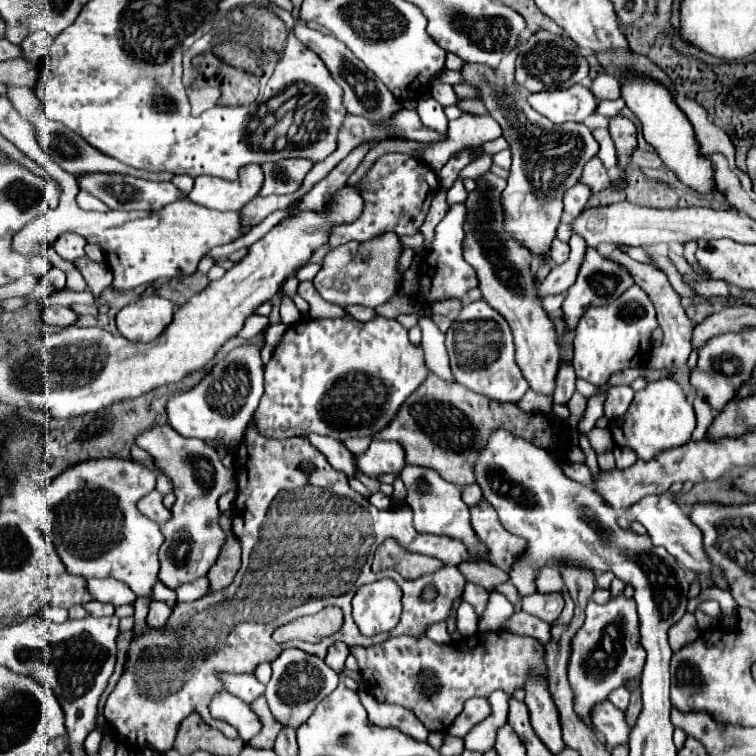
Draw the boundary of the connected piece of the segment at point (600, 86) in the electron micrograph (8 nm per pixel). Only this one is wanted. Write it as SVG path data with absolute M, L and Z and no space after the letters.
M602 73L598 75L594 81L592 81L592 93L598 97L598 99L618 99L622 95L622 83L610 75L610 73Z

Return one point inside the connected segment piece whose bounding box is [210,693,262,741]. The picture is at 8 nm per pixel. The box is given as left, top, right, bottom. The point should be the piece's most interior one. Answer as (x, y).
(233, 710)

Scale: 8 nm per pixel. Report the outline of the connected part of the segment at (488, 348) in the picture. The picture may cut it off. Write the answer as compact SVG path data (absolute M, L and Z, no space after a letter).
M484 299L468 303L460 309L450 329L446 331L446 349L454 379L474 393L480 393L498 403L518 403L528 391L528 383L514 357L516 349L510 327L504 317Z

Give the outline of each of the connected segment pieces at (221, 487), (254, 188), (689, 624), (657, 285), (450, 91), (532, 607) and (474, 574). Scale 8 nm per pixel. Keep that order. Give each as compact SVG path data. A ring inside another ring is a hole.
M170 425L152 427L136 437L136 445L154 457L154 465L160 475L170 477L172 491L176 495L172 507L172 519L160 525L166 537L160 547L160 579L166 587L174 589L180 583L194 581L208 573L220 547L224 545L224 533L218 525L218 499L220 495L234 491L234 473L226 469L214 447L206 445L202 439L184 439Z
M248 165L240 169L240 179L236 179L236 183L202 175L200 179L196 179L194 189L188 193L188 199L216 211L240 211L260 193L262 185L262 167Z
M686 613L684 619L680 619L676 625L672 625L668 631L668 641L670 641L672 652L678 652L680 647L684 647L684 643L696 639L696 635L700 635L696 619L694 619L694 615Z
M616 247L616 249L608 255L608 259L614 261L614 263L618 263L620 267L624 267L624 269L632 275L634 283L646 291L646 295L650 297L650 301L652 301L654 307L656 307L658 323L660 323L660 329L664 331L664 341L662 341L662 345L660 345L658 349L652 349L648 367L650 367L650 369L668 369L668 371L670 371L670 379L674 379L674 381L682 387L682 391L684 391L684 395L686 395L688 399L694 399L698 391L696 391L696 389L692 387L692 383L690 383L690 373L692 373L692 371L690 371L690 367L688 367L688 363L686 363L686 361L688 361L688 355L692 353L692 341L690 341L690 339L692 339L692 323L690 323L690 319L688 319L682 303L680 303L680 295L672 289L668 277L666 277L660 269L656 269L654 265L644 265L644 263L638 263L638 261L634 261L634 259L630 259L620 247Z
M432 83L432 97L442 105L442 107L448 107L448 105L458 105L460 97L454 93L454 87L452 85L446 85L446 83Z
M536 593L522 597L522 611L540 617L546 623L554 623L564 607L564 599L560 593Z
M464 561L458 565L460 573L466 577L466 581L476 583L486 587L488 591L494 589L500 583L508 581L508 573L504 573L502 569L494 567L492 563L472 563L472 561Z

